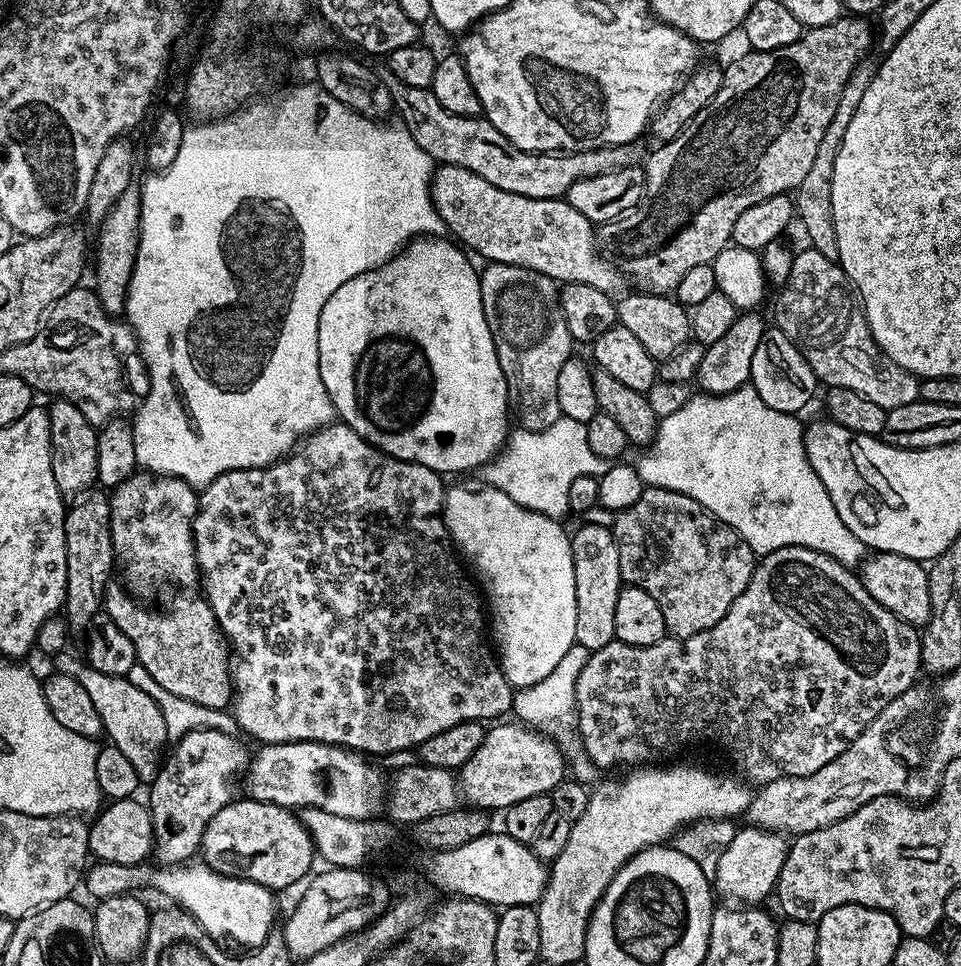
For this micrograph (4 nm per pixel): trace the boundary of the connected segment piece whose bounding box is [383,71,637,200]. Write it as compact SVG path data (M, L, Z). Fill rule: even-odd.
M385 71L383 77L385 86L390 90L395 115L400 115L399 123L412 135L414 142L418 142L418 146L430 154L433 162L462 166L486 178L486 182L490 182L490 186L498 186L498 190L510 190L526 198L558 200L567 197L570 186L582 178L594 178L619 168L631 168L637 163L632 144L563 154L524 152L514 147L483 115L450 114L446 106L434 98L431 88L406 86L406 82L398 82L398 78L394 78L389 71Z

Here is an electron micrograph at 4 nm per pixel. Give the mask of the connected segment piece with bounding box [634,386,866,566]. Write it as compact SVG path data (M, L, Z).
M751 386L740 387L724 395L697 395L689 395L686 406L682 406L682 410L677 410L674 414L663 417L657 423L654 443L647 449L649 452L640 461L635 461L634 467L636 472L642 477L645 485L653 488L669 488L670 490L681 492L690 498L694 498L704 509L712 513L716 519L721 520L723 524L729 524L747 542L750 550L754 553L763 554L773 552L786 546L802 546L810 550L825 552L831 560L836 560L839 564L845 566L859 565L866 556L864 543L858 538L854 538L854 534L850 534L846 522L842 522L842 518L838 518L838 510L834 510L834 502L830 502L830 494L826 490L826 486L822 486L822 482L814 474L814 470L810 466L808 455L804 449L805 425L803 423L799 424L796 421L799 419L793 413L779 412L770 406L766 406L766 402L762 402L758 390L754 390Z

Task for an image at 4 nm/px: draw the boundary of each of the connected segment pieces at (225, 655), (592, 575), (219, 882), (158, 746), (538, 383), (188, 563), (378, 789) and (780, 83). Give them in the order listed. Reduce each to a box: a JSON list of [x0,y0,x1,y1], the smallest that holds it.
[[102,583,234,709],[570,524,622,654],[86,862,276,950],[50,650,168,784],[480,264,574,432],[110,470,197,598],[246,740,386,820],[596,14,874,294]]

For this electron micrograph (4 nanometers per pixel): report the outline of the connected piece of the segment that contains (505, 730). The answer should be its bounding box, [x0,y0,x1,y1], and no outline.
[458,722,566,810]

